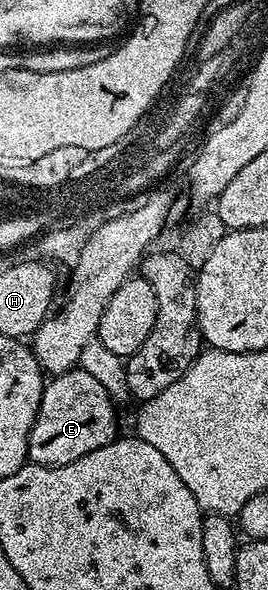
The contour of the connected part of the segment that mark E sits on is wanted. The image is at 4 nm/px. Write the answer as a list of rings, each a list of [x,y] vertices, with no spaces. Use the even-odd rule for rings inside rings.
[[[80,368],[53,375],[42,387],[40,408],[30,429],[28,458],[39,466],[63,466],[88,456],[96,448],[114,441],[118,430],[115,399],[96,380]],[[118,430],[118,431],[117,431]]]

